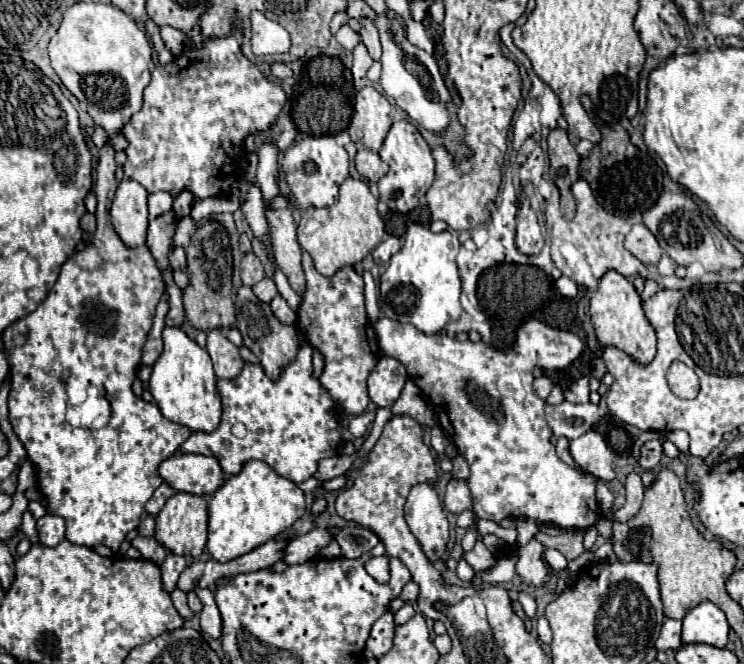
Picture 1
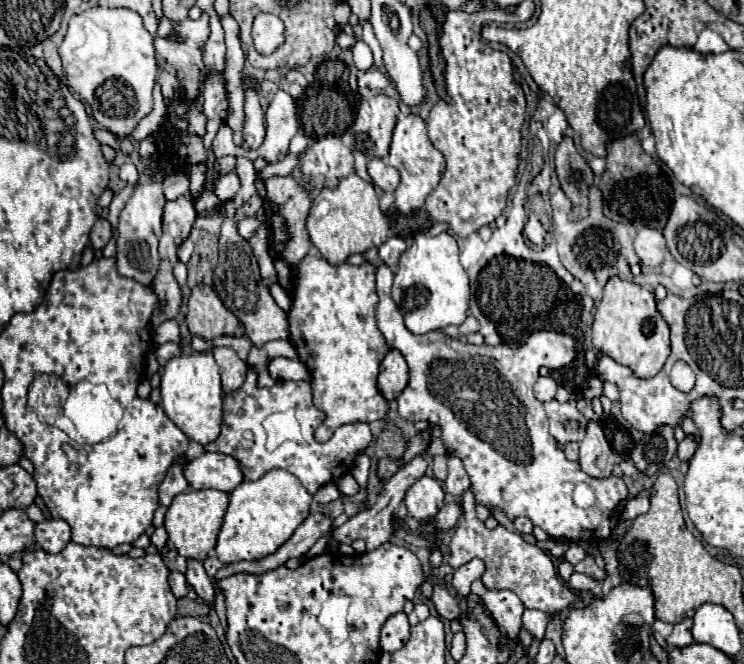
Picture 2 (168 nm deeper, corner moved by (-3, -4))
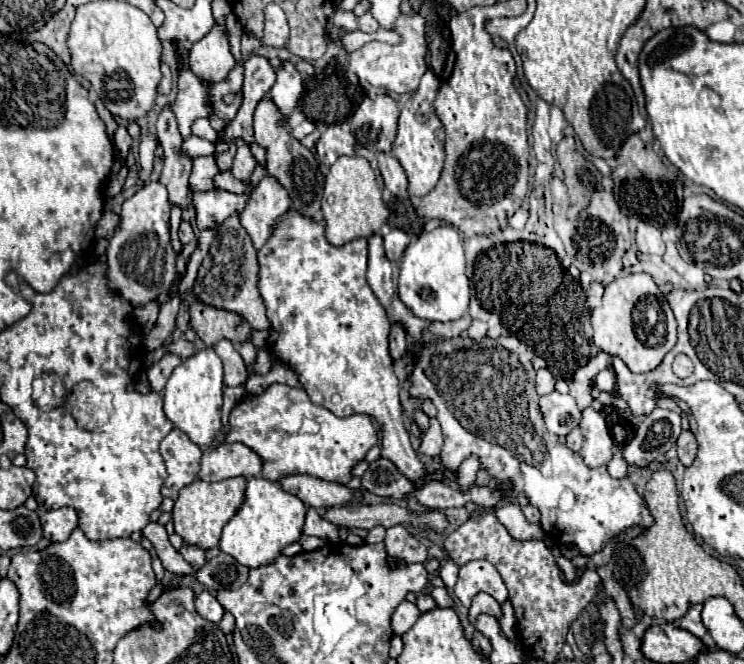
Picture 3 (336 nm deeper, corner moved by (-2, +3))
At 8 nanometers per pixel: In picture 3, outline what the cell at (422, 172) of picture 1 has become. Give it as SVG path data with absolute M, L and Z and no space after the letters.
M429 68L423 74L417 92L411 94L411 98L405 102L401 116L399 116L399 132L397 132L397 138L393 144L393 156L401 162L405 174L407 174L411 196L425 196L427 192L431 192L435 188L441 168L443 168L445 128L433 108L433 100L437 96L437 92L439 92L439 78Z

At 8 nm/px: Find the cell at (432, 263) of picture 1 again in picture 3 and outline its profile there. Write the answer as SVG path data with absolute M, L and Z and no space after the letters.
M439 226L433 232L423 232L407 246L401 258L399 296L423 320L459 320L469 308L469 278L465 274L463 240L451 226Z

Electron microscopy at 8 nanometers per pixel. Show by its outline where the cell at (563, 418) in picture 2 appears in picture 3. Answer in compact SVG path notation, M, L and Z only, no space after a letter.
M551 392L541 398L541 414L549 432L567 436L581 420L581 410L569 394Z

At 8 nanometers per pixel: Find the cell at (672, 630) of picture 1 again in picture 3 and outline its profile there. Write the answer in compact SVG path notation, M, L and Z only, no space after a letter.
M703 604L691 606L689 612L687 612L687 616L681 618L681 628L687 630L687 632L691 632L693 636L697 636L699 640L703 640L709 648L713 648L713 646L715 646L715 644L713 644L713 638L709 636L707 628L705 628L703 622L701 622L701 610L703 610Z

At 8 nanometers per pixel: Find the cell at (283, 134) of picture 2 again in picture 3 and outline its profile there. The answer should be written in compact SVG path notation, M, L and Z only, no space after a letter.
M283 60L279 70L277 70L277 82L271 88L271 98L277 104L277 108L285 114L291 116L293 108L299 102L299 96L303 92L303 78L297 72L295 64L289 60Z

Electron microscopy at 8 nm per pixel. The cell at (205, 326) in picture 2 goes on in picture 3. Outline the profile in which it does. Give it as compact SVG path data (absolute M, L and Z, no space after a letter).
M197 300L191 302L189 312L191 312L191 328L207 346L215 346L223 338L239 346L241 342L251 338L253 332L251 326L235 312L217 310L207 304L199 304Z

